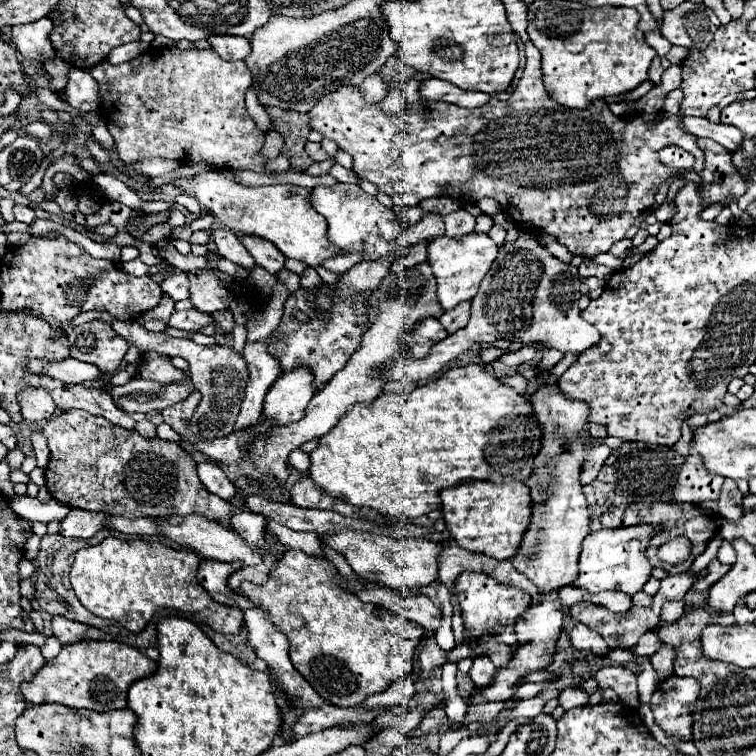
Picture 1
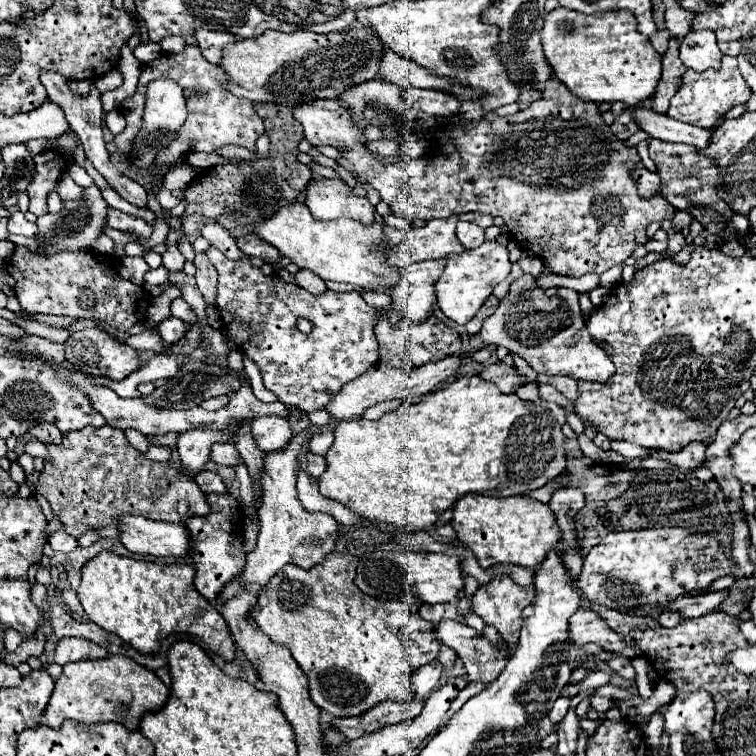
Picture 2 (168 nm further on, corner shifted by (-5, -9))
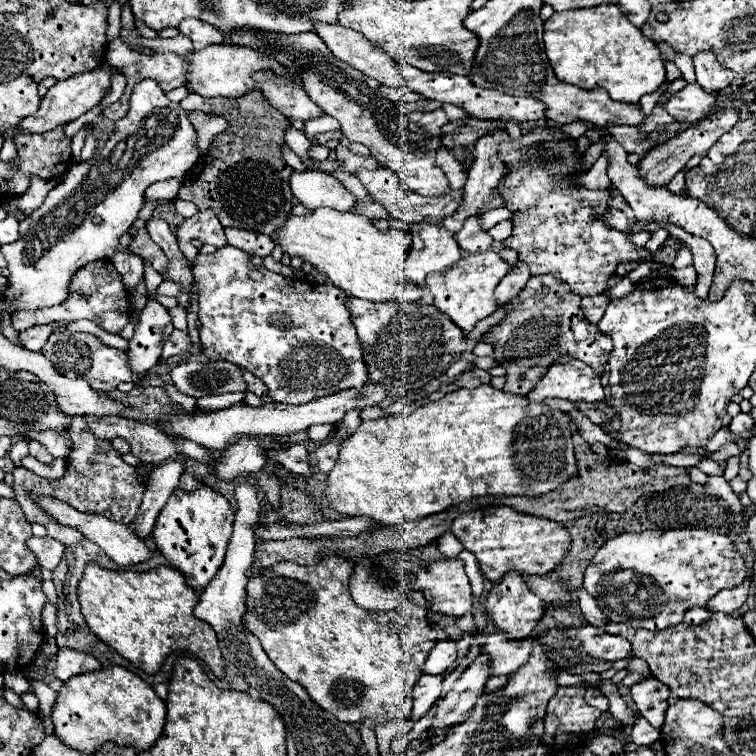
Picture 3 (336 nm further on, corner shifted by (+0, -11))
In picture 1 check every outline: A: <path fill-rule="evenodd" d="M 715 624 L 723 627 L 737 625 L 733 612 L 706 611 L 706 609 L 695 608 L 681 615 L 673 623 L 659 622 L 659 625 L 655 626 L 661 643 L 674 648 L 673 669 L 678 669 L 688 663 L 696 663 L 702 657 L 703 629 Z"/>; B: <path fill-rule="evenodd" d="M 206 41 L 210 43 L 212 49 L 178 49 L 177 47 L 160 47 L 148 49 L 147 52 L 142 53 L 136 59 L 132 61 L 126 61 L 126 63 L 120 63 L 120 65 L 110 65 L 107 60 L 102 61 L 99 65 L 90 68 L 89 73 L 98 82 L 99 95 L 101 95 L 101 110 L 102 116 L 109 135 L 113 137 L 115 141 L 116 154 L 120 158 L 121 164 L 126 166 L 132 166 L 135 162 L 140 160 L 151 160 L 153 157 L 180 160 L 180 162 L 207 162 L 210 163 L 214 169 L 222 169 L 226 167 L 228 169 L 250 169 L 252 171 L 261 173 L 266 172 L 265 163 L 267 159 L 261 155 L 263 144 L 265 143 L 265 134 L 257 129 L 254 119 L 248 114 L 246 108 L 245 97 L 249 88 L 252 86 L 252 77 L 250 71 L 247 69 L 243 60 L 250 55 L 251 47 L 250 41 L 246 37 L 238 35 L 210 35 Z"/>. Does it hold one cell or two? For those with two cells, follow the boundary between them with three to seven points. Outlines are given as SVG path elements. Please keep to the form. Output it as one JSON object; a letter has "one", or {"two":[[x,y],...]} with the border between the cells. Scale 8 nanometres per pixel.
{"A":"one","B":{"two":[[212,48],[225,60],[242,60]]}}

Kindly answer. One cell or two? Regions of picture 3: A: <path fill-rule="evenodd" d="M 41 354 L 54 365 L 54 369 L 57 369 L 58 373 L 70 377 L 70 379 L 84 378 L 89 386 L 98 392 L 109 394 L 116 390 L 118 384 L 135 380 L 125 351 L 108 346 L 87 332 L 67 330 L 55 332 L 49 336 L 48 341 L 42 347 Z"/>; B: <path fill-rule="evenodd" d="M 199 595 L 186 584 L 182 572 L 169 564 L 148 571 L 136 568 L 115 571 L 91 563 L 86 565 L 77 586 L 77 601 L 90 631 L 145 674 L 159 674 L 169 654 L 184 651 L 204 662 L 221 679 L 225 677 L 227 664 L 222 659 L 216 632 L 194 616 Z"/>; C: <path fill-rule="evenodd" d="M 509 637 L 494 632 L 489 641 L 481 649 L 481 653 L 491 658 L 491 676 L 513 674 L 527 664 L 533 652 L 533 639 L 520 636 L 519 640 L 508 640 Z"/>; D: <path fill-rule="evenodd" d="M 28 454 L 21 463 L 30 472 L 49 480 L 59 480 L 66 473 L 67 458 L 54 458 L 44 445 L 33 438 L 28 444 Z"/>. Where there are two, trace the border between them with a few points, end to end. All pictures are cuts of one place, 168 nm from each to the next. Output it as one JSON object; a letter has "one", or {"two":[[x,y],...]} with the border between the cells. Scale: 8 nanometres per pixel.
{"A":"one","B":"one","C":"one","D":{"two":[[28,455],[48,465],[55,458]]}}

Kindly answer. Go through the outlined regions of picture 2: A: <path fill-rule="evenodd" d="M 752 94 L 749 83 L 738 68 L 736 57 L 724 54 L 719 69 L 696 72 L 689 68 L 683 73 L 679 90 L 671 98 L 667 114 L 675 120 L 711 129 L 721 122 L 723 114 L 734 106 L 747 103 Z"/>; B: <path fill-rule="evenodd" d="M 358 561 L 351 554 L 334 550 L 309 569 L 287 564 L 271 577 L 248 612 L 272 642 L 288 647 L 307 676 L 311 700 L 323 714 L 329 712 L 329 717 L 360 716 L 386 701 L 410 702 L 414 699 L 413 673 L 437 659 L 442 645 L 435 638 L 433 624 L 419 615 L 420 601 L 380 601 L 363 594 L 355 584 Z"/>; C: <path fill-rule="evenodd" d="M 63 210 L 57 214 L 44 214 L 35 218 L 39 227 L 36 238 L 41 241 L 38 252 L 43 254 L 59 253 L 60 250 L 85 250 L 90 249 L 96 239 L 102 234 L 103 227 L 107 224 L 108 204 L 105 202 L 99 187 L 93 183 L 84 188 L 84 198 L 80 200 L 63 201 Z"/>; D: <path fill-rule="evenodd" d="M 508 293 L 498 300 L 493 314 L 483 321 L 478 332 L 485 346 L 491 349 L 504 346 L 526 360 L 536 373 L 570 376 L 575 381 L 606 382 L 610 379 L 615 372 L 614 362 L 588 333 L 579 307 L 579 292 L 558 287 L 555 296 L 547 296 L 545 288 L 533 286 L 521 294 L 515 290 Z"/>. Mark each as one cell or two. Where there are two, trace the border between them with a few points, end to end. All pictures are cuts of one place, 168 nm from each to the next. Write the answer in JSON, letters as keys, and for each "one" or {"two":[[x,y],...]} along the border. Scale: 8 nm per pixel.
{"A":"one","B":"one","C":"one","D":"one"}

